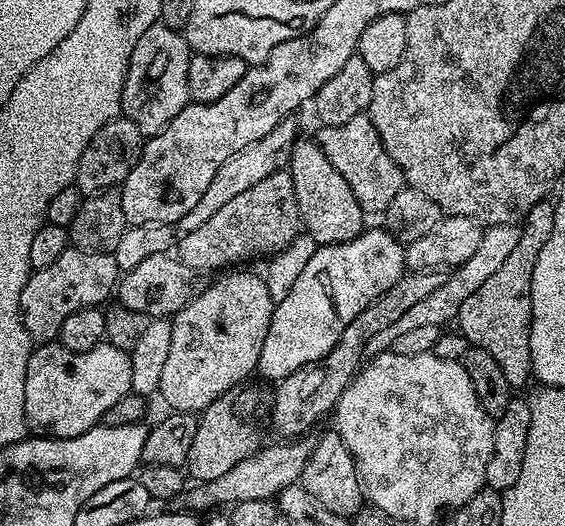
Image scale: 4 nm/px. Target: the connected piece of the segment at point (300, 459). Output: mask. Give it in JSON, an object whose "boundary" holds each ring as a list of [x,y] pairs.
{"boundary":[[[299,439],[294,443],[279,444],[283,445],[269,446],[268,444],[260,448],[259,452],[254,453],[249,459],[245,459],[245,463],[237,463],[237,467],[225,471],[225,475],[220,475],[218,479],[212,481],[202,482],[196,488],[199,489],[195,493],[196,503],[234,507],[241,501],[269,501],[278,498],[282,489],[296,484],[302,478],[305,463],[309,463],[315,441]]]}

